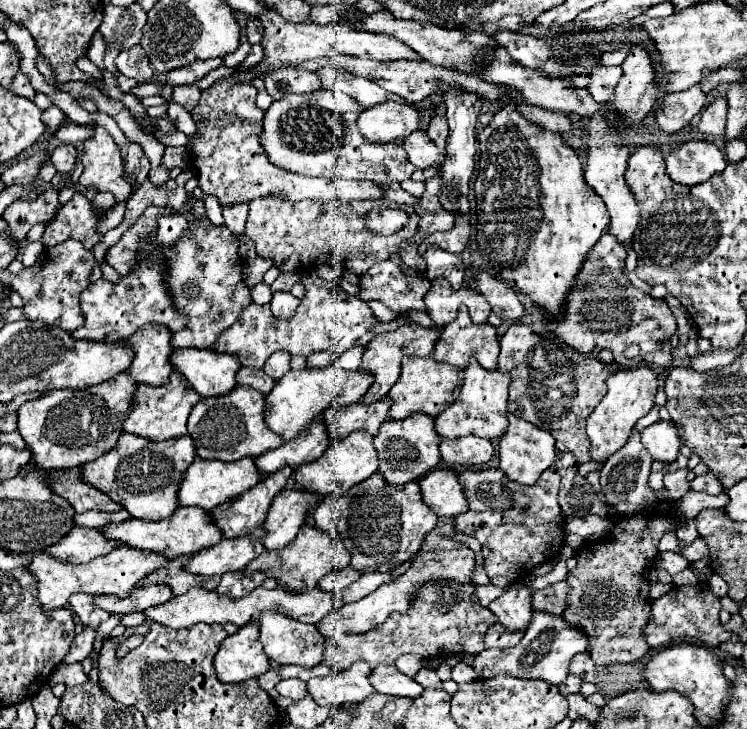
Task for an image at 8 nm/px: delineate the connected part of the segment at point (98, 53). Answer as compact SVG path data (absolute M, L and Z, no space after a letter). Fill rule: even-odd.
M96 32L94 38L92 38L92 44L90 44L90 48L88 48L88 58L90 58L100 70L104 70L104 64L102 64L102 60L104 60L104 52L106 52L104 38L102 38L100 32Z

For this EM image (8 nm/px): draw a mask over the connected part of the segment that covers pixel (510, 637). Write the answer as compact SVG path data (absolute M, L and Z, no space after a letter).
M496 622L484 636L484 644L486 648L512 648L520 642L520 638L524 636L524 632L506 632L506 628Z

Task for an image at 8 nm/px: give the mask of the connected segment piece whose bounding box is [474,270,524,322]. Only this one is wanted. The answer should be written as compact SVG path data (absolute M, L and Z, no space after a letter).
M486 270L476 272L474 282L476 282L478 292L488 298L492 312L496 316L500 316L502 320L510 320L510 322L516 322L522 316L524 308L522 308L518 296L516 296L516 292L508 284L496 280Z

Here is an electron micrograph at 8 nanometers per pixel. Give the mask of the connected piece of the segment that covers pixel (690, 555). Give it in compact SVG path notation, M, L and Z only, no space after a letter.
M696 538L692 544L688 544L688 546L682 548L682 556L686 560L692 560L692 562L708 558L708 546L706 546L706 542L702 538Z

